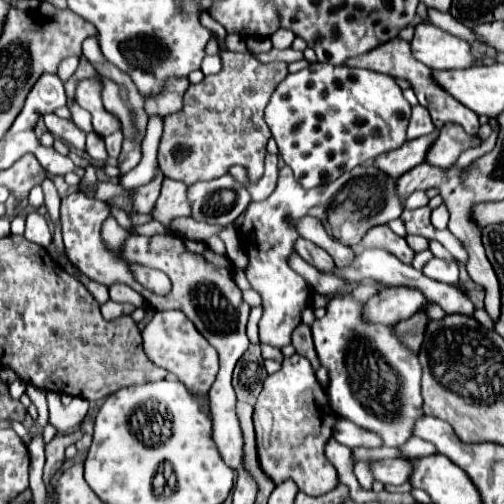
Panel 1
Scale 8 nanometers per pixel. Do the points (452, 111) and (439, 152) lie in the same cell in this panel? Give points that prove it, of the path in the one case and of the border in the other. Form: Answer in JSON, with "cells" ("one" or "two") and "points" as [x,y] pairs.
{"cells":"two","points":[[438,129],[441,129],[442,123],[456,122],[465,129],[465,132],[469,136],[472,136],[474,138],[477,137]]}

